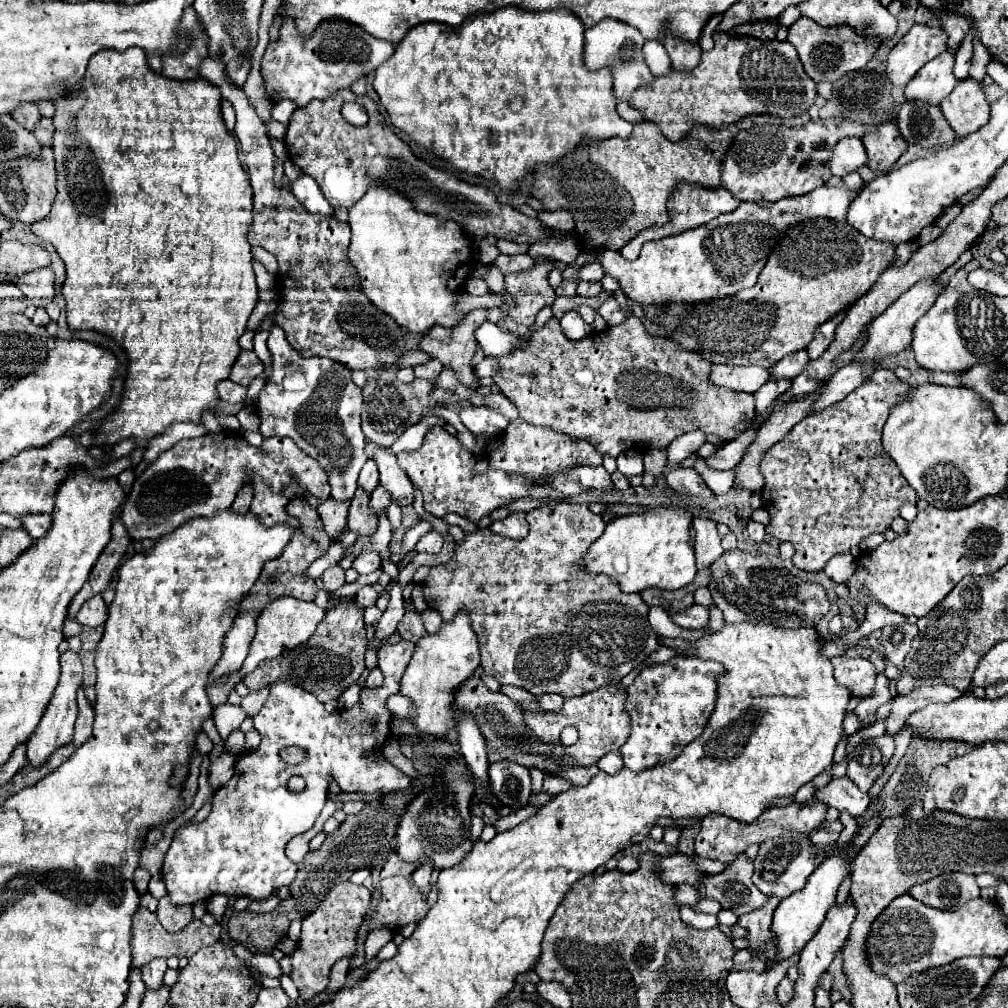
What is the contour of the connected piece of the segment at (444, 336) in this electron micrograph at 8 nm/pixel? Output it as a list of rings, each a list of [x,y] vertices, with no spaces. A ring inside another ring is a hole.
[[[484,308],[472,310],[452,328],[432,326],[432,330],[420,342],[420,348],[428,356],[438,358],[444,366],[452,366],[460,382],[464,382],[468,388],[472,388],[472,382],[474,382],[472,358],[478,346],[474,332],[480,324],[486,322],[486,316],[488,316],[488,310]]]

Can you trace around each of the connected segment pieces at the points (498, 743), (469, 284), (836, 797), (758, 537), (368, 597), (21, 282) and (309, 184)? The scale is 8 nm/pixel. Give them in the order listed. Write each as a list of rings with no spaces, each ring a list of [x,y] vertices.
[[[470,678],[464,682],[458,692],[456,692],[456,706],[464,710],[466,714],[472,714],[476,718],[476,724],[480,728],[480,734],[486,740],[486,748],[496,752],[496,750],[514,750],[514,752],[528,752],[528,754],[540,754],[546,758],[552,758],[554,754],[566,756],[564,746],[554,746],[554,744],[544,744],[536,740],[536,734],[526,728],[524,724],[524,708],[518,706],[516,700],[500,694],[500,692],[490,692],[480,678]]]
[[[466,278],[466,284],[464,284],[464,288],[468,290],[468,294],[474,294],[474,296],[484,296],[484,294],[488,294],[490,290],[488,290],[488,286],[486,286],[486,282],[484,280],[480,280],[480,278]]]
[[[834,778],[828,786],[818,790],[814,794],[822,802],[826,802],[832,808],[838,808],[840,812],[850,812],[854,818],[860,818],[864,810],[870,804],[870,798],[866,792],[862,792],[850,778]]]
[[[750,520],[748,526],[746,526],[746,530],[748,530],[750,538],[752,538],[756,544],[762,544],[762,542],[764,542],[764,534],[766,534],[766,532],[764,532],[764,526],[762,526],[762,524]]]
[[[364,586],[358,590],[356,594],[356,602],[362,606],[362,608],[368,608],[368,606],[374,606],[378,600],[378,592],[372,588],[372,586]]]
[[[44,268],[44,270],[36,270],[32,274],[24,274],[18,278],[16,286],[24,292],[24,296],[28,298],[54,298],[56,286],[54,286],[54,272],[52,268]]]
[[[300,176],[296,182],[292,182],[292,194],[310,214],[334,216],[334,208],[328,204],[320,186],[310,176]]]

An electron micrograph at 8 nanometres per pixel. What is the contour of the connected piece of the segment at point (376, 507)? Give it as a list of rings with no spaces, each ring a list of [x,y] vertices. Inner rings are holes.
[[[376,486],[376,490],[372,492],[372,498],[370,498],[370,510],[376,514],[376,516],[380,516],[382,512],[386,514],[388,512],[388,506],[390,506],[390,498],[388,498],[388,492],[384,490],[384,486]]]

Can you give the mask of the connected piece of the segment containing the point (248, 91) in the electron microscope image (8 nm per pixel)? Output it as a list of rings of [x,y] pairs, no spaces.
[[[252,66],[250,68],[250,74],[248,74],[248,80],[246,84],[242,86],[244,94],[248,96],[250,104],[254,106],[256,114],[266,122],[270,120],[270,108],[272,108],[272,100],[268,98],[266,90],[264,90],[264,82],[262,82],[262,76],[260,76],[260,66]]]

